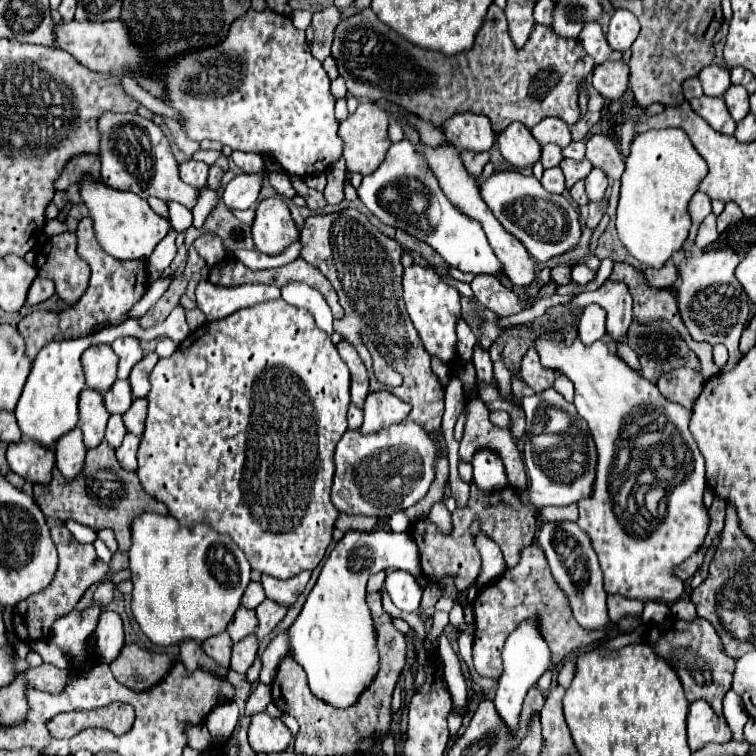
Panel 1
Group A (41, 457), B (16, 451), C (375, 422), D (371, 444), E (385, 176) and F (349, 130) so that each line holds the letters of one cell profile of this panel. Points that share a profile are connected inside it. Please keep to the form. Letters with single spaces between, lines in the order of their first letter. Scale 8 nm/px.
A B
C
D
E
F

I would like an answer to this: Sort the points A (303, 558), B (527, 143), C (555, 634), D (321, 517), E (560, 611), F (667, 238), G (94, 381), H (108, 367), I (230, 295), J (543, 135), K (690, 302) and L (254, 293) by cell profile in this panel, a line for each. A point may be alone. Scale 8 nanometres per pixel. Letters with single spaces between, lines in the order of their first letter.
A D
B
C E
F
G H
I L
J
K

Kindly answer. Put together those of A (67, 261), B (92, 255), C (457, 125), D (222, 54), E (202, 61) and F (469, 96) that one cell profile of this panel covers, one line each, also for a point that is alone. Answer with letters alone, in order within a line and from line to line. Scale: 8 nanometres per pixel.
A
B
C
D E
F

